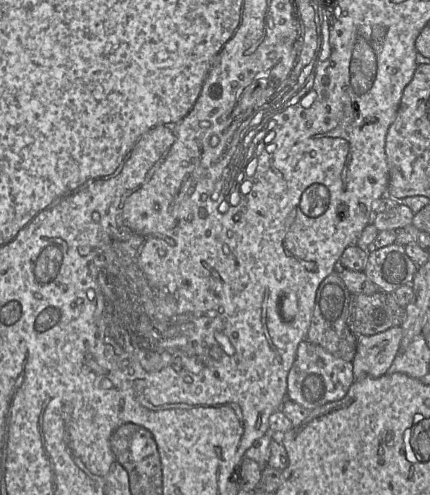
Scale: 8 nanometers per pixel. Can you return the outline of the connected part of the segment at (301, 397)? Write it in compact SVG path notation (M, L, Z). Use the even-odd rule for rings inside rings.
M301 341L296 357L287 377L287 399L308 410L329 402L341 400L355 381L353 365L349 361L335 357L319 345Z

